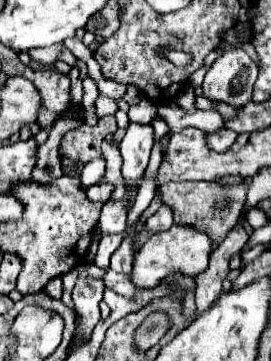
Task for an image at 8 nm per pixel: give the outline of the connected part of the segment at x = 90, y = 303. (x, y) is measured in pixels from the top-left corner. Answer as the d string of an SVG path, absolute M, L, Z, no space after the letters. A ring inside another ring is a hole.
M81 262L77 268L77 282L73 288L73 302L81 316L81 322L77 326L77 334L83 336L83 344L89 340L95 324L101 320L99 316L99 302L103 300L103 282L97 278L91 278L85 270L85 262Z

